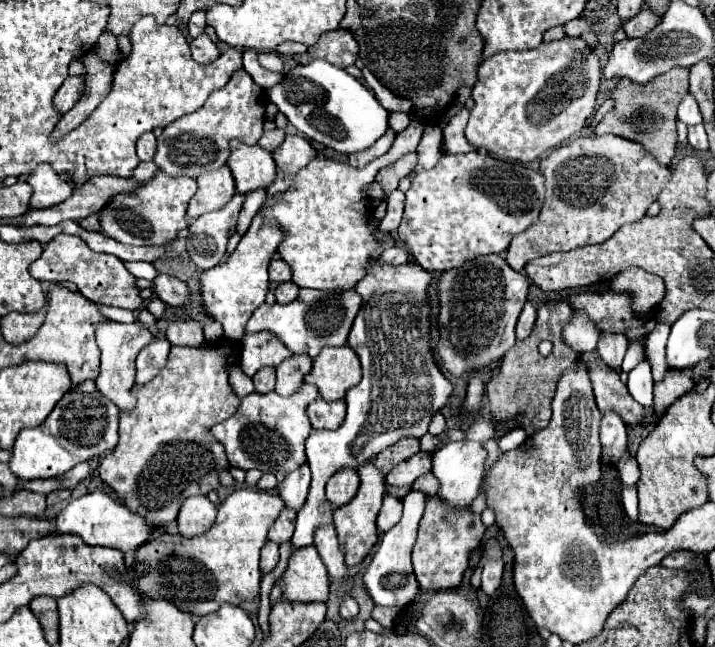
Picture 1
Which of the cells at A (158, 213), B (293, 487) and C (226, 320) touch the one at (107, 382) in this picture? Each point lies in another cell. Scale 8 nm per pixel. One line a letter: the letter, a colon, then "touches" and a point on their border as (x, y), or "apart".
A: apart
B: apart
C: apart

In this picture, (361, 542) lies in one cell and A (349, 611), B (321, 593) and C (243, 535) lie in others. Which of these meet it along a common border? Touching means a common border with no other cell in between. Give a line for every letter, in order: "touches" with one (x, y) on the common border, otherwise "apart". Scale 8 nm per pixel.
A: apart
B: apart
C: apart

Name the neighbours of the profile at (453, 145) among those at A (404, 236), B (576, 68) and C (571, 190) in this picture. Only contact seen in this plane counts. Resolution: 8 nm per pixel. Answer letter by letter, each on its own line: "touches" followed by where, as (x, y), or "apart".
A: touches (459, 153)
B: touches (464, 134)
C: apart

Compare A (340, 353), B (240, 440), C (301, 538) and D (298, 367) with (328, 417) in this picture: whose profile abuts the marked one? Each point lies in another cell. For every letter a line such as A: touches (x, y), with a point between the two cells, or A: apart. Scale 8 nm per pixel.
A: touches (331, 400)
B: touches (307, 413)
C: touches (340, 424)
D: apart

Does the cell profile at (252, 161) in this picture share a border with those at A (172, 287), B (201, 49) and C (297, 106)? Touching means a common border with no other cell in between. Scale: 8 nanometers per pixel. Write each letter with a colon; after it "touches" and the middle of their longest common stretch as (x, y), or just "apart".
A: apart
B: apart
C: apart

